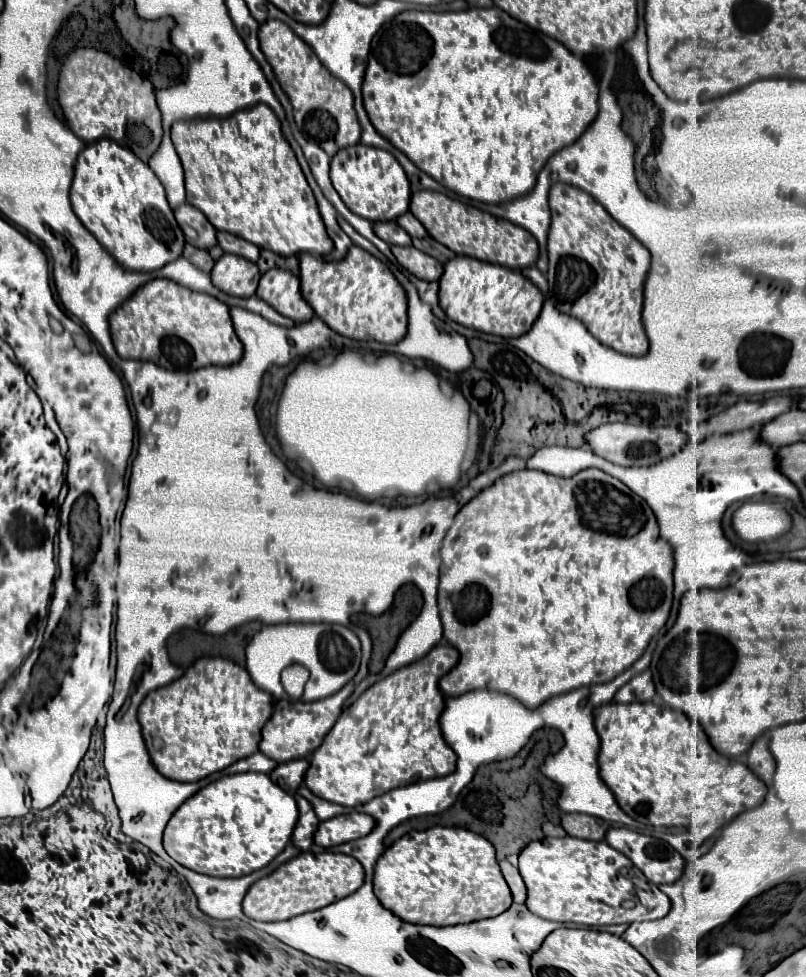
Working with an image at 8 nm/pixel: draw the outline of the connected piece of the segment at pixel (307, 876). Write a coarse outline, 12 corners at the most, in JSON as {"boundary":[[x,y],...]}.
{"boundary":[[300,853],[256,881],[254,921],[286,921],[352,895],[362,865]]}

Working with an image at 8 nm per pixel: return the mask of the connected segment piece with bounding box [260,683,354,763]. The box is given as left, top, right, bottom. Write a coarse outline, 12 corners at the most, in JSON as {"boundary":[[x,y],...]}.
{"boundary":[[354,683],[312,703],[276,701],[260,751],[308,759],[334,727]]}

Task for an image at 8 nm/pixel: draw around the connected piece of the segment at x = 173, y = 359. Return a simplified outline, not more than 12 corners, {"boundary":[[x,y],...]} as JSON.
{"boundary":[[170,279],[110,315],[122,359],[232,365],[228,305]]}

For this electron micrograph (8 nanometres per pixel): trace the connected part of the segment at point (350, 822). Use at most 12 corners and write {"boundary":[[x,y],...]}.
{"boundary":[[350,811],[322,821],[320,847],[336,847],[374,829],[370,815]]}

